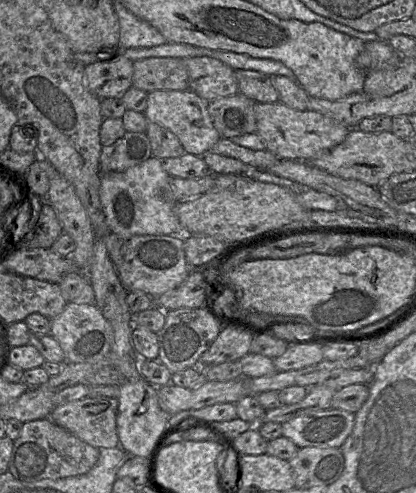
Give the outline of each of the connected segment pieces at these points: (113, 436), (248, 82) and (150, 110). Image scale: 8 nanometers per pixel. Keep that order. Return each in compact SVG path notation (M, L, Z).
M85 397L56 406L49 418L91 446L115 448L120 445L117 410L117 398Z
M235 70L239 93L255 102L274 103L279 94L271 83L270 77L252 70Z
M155 90L148 93L147 106L143 113L148 121L171 131L186 153L203 156L221 138L208 112L208 103L191 90Z

